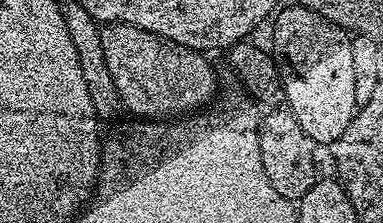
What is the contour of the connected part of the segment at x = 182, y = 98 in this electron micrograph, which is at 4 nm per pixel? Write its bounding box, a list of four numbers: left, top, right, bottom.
[101,21,217,119]

